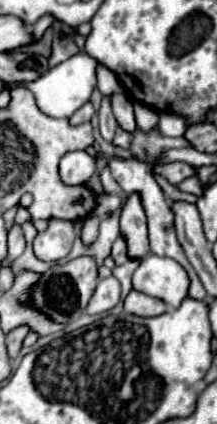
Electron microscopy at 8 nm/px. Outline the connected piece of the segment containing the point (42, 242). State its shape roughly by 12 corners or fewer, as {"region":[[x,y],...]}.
{"region":[[51,219],[35,237],[41,261],[67,257],[75,239],[71,221]]}

